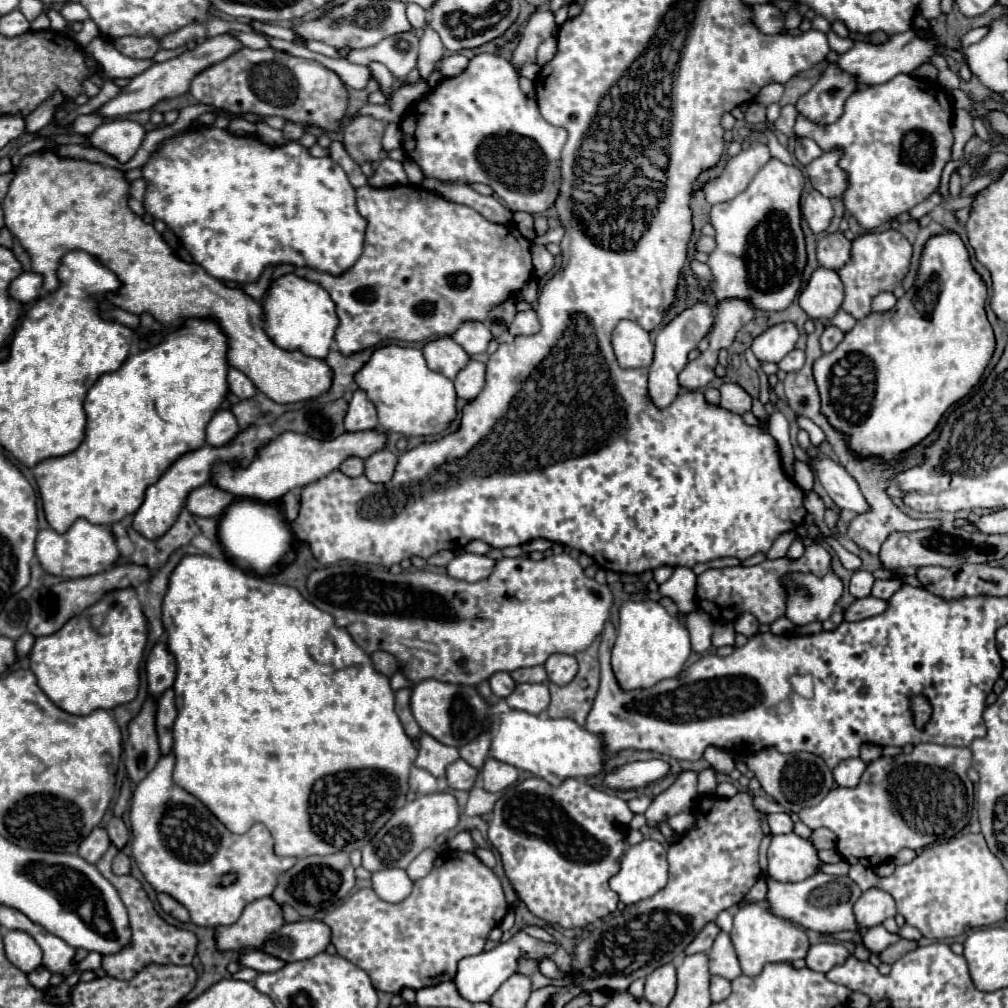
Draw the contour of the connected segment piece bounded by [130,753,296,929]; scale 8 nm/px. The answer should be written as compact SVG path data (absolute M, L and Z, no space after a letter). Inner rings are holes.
M170 753L160 757L158 765L150 771L150 775L146 775L146 779L142 779L142 783L138 783L132 795L130 823L134 835L132 839L134 861L142 871L144 879L152 885L152 889L156 893L166 893L178 903L182 903L188 909L192 923L196 923L198 927L216 929L234 925L248 903L272 895L274 887L278 885L278 877L282 875L282 871L288 871L296 859L278 857L274 853L274 839L262 823L252 825L252 829L244 835L228 831L194 795L174 785L172 769L174 769L174 755ZM224 875L234 875L234 881L230 885L220 885Z

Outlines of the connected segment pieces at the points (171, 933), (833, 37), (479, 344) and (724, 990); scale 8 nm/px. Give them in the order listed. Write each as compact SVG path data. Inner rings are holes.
M110 845L110 849L102 855L102 859L96 863L96 869L116 887L124 907L128 909L128 917L130 917L130 927L132 927L132 945L114 953L114 955L104 955L102 957L102 969L116 979L132 979L142 967L146 967L148 963L160 963L160 965L190 965L192 957L196 955L196 935L184 929L176 929L172 925L168 925L154 909L152 901L148 899L148 895L144 893L142 885L138 879L134 879L132 875L114 875L112 873L112 859L116 855L116 847Z
M830 31L830 33L828 33L828 43L830 43L830 49L832 49L832 51L836 51L836 53L840 53L840 55L842 55L842 53L846 53L846 51L854 45L854 41L852 41L852 39L840 39L834 31Z
M468 321L464 323L454 335L452 339L468 353L468 355L476 355L476 353L484 353L488 343L492 341L492 333L488 331L488 327L484 323L478 321Z
M714 975L712 981L710 981L710 995L712 995L712 1003L726 999L726 995L730 995L730 981Z

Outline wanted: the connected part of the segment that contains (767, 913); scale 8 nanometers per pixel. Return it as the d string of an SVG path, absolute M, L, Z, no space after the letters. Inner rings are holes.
M748 903L734 913L730 939L744 975L758 975L766 963L792 963L796 959L804 959L810 947L806 933L798 925L774 915L764 903Z

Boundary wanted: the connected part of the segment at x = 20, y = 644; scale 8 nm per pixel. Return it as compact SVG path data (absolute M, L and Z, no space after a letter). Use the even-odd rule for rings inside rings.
M24 633L24 635L16 641L16 655L18 655L18 659L22 659L24 655L28 655L30 649L32 649L32 645L34 645L34 637L32 637L30 633Z

